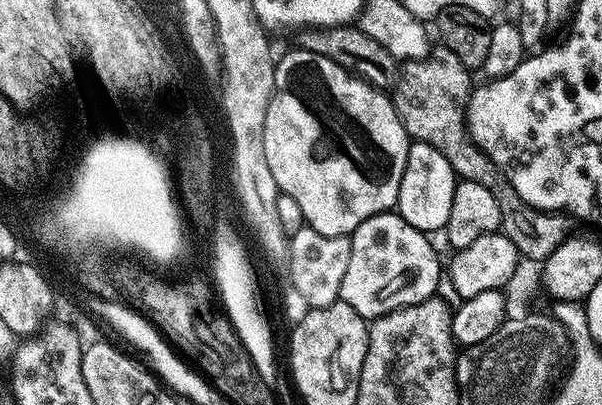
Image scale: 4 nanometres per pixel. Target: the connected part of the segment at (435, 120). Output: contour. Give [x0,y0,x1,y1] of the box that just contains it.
[393,48,571,264]

